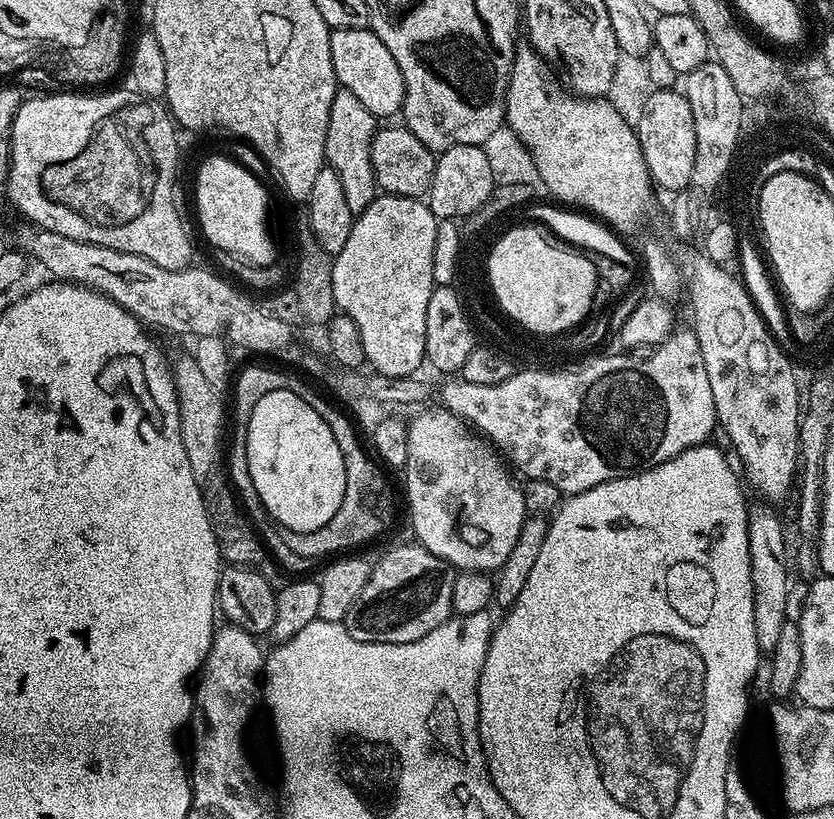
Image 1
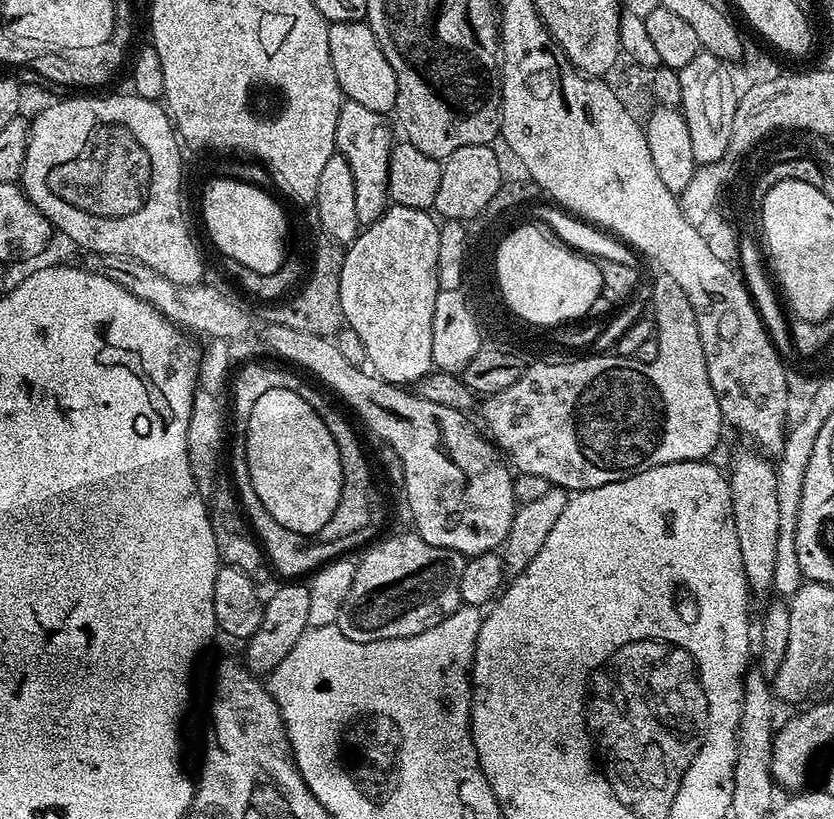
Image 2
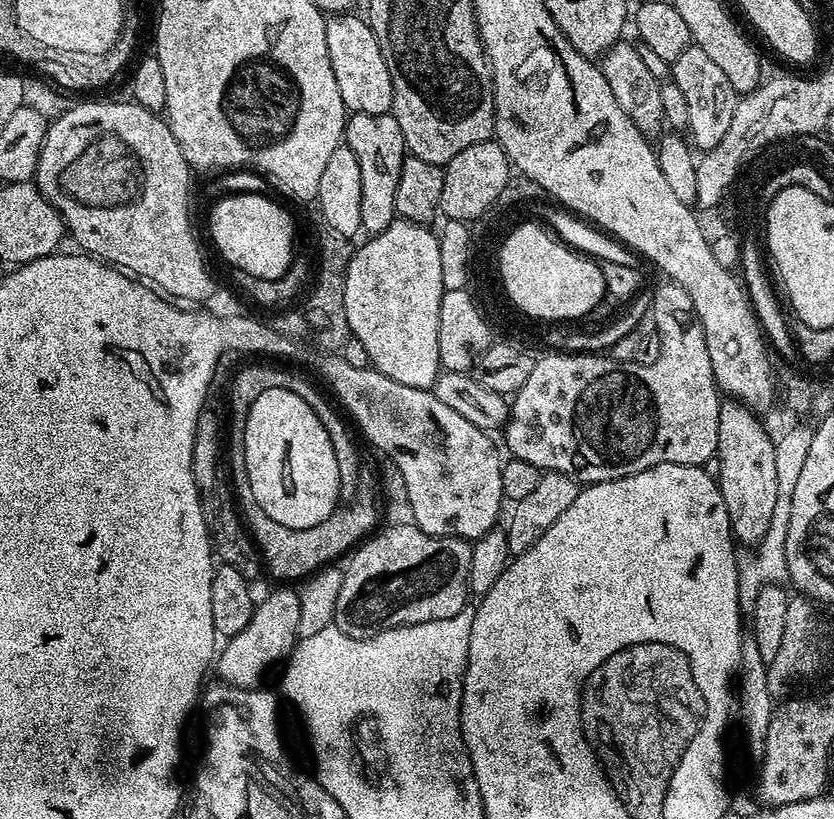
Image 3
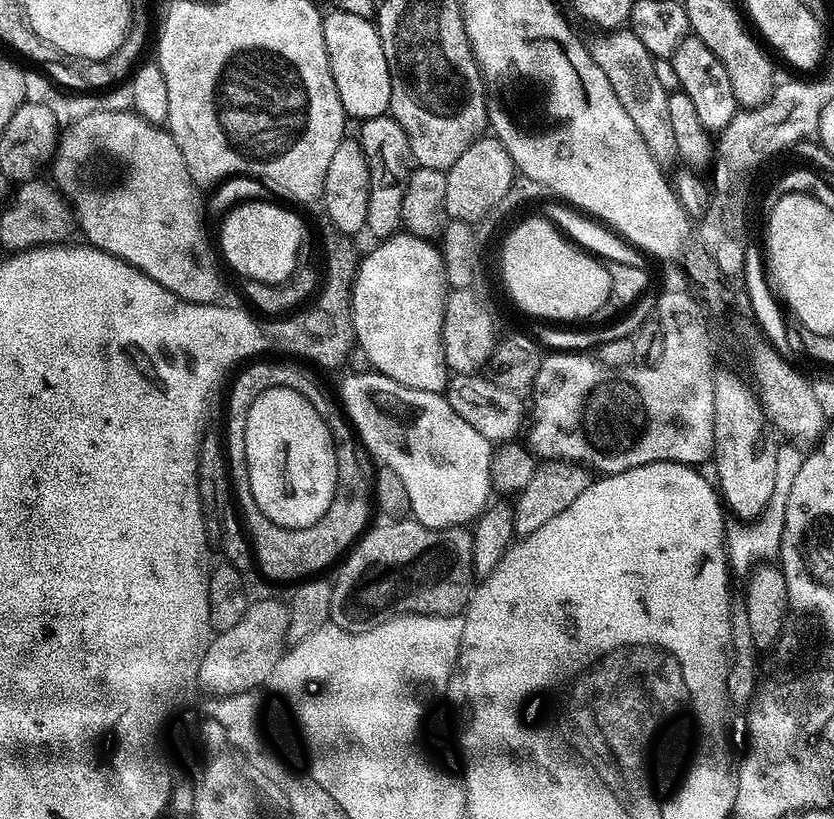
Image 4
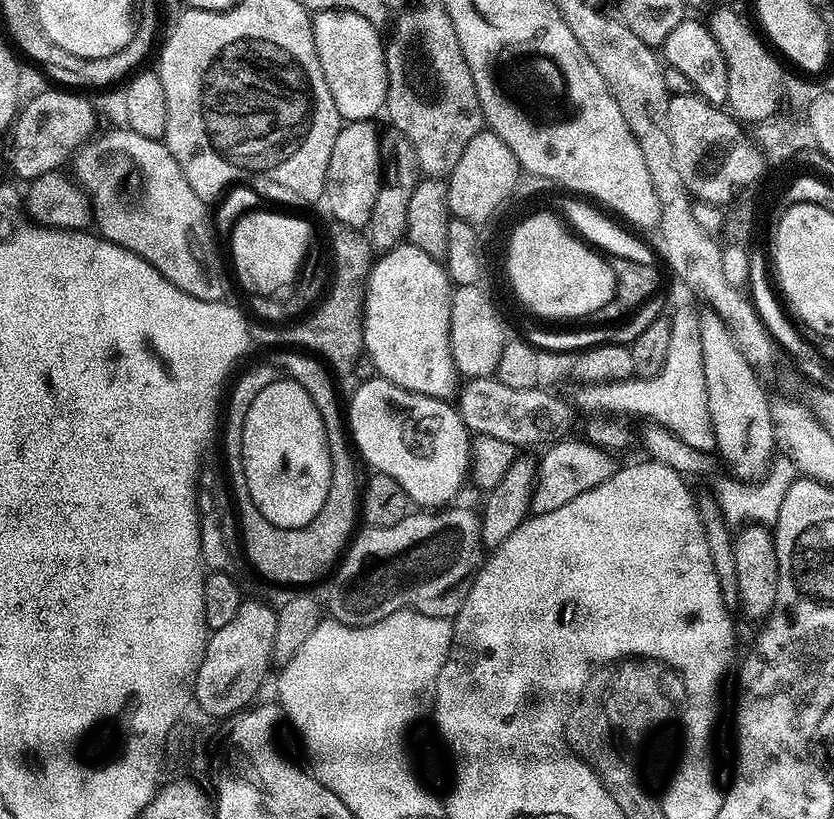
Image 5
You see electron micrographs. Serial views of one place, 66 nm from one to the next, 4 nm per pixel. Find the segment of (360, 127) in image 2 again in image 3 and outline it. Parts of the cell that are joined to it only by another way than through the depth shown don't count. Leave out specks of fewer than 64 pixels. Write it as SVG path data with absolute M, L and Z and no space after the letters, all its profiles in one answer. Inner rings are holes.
M353 112L344 126L343 143L358 158L362 170L362 222L361 229L368 234L386 230L392 225L396 215L396 195L398 178L406 159L406 149L402 138L402 126L391 114L362 114Z

